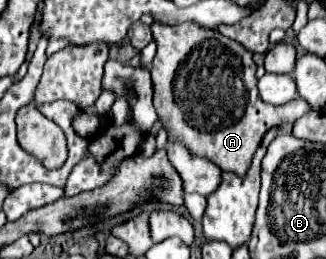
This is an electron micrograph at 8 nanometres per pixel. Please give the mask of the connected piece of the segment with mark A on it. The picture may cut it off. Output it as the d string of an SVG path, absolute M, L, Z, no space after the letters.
M154 22L154 42L158 44L154 76L154 108L164 124L170 142L184 144L194 156L214 162L222 172L244 176L256 148L272 126L296 122L310 112L304 98L294 98L288 106L266 104L258 94L256 64L236 40L222 36L214 28L204 28L196 22L166 26Z

